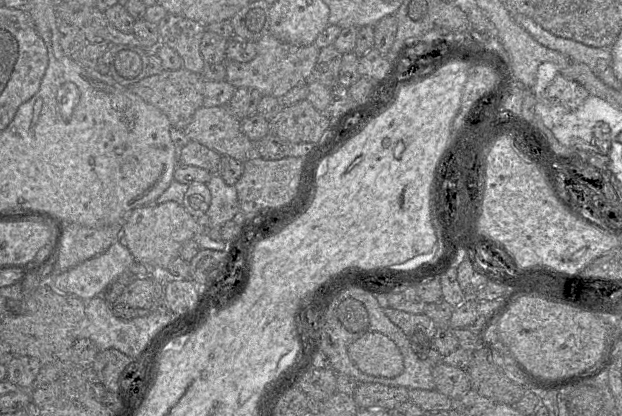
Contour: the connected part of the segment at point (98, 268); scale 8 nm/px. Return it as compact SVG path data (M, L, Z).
M120 239L103 254L69 270L55 272L47 283L61 293L86 301L101 296L104 290L134 263L134 257Z

